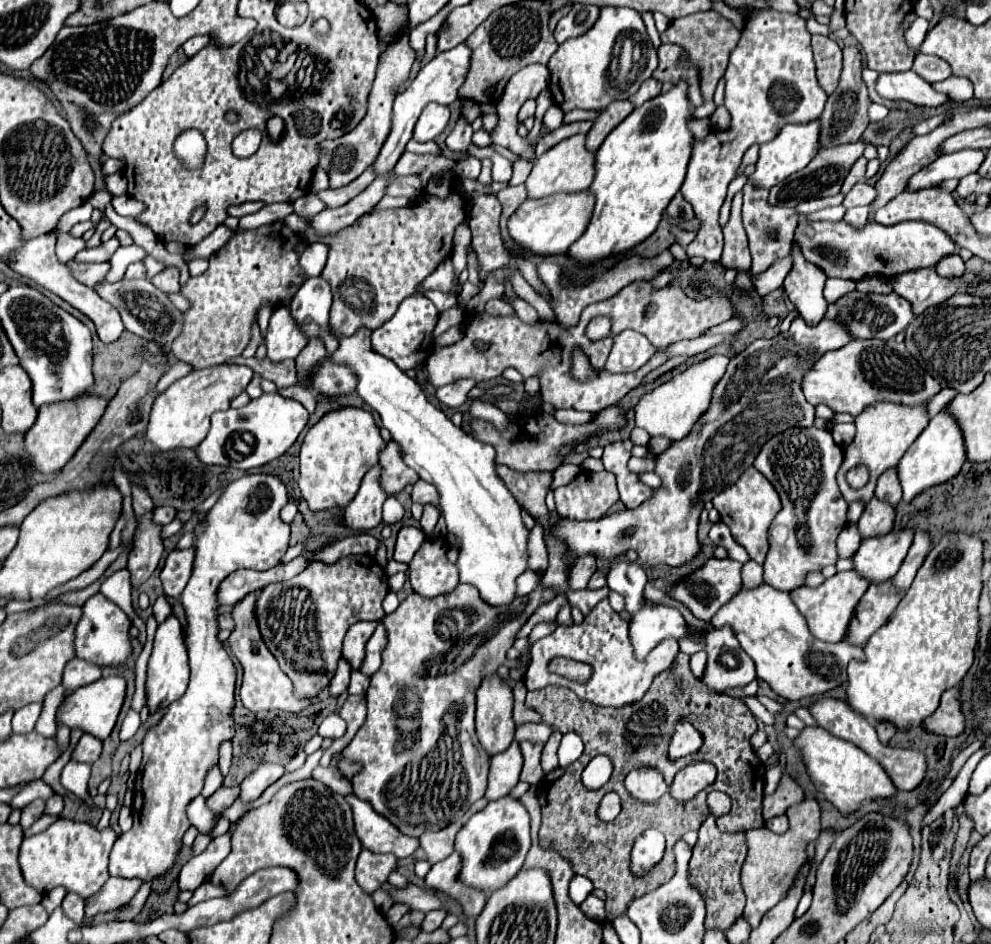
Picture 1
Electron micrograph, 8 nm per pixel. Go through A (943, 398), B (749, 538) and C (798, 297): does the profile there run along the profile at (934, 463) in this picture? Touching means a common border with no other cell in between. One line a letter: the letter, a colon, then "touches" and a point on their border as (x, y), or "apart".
A: touches (938, 412)
B: apart
C: apart

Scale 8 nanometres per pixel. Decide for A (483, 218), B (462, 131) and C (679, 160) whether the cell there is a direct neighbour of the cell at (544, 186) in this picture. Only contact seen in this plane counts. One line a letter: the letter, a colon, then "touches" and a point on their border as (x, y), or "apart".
A: apart
B: apart
C: touches (595, 170)

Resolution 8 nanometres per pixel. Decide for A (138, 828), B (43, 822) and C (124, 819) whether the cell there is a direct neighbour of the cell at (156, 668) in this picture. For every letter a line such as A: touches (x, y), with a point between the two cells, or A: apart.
A: touches (187, 667)
B: apart
C: apart

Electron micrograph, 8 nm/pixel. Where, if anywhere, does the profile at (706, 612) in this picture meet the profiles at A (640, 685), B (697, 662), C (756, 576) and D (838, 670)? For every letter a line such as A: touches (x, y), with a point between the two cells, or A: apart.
A: apart
B: apart
C: touches (742, 576)
D: touches (725, 603)

